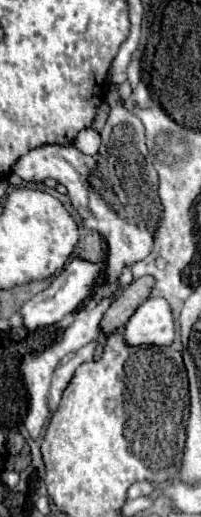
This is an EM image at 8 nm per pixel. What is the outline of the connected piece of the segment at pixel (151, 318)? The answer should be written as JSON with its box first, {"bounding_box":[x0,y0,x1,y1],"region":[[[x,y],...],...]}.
{"bounding_box":[125,298,175,346],"region":[[[165,298],[145,300],[125,324],[125,342],[131,346],[169,346],[175,338],[175,322]]]}

